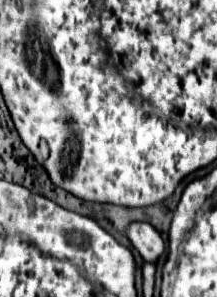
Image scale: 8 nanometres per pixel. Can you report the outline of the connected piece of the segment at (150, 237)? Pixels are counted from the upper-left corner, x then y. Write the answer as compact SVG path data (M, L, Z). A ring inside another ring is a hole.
M131 223L127 227L127 237L141 253L141 257L149 263L157 263L157 259L165 251L165 241L149 223Z

